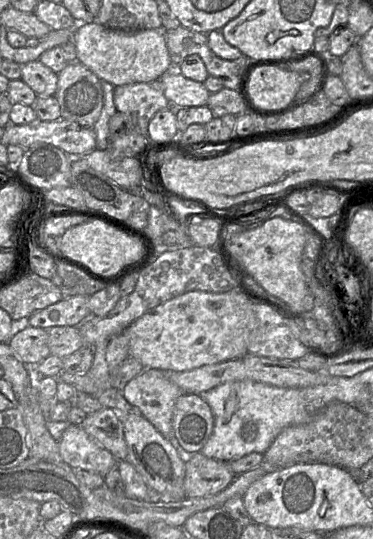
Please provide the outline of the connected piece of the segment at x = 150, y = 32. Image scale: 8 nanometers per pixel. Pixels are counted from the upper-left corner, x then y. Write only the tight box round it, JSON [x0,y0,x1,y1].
[74,22,172,87]

